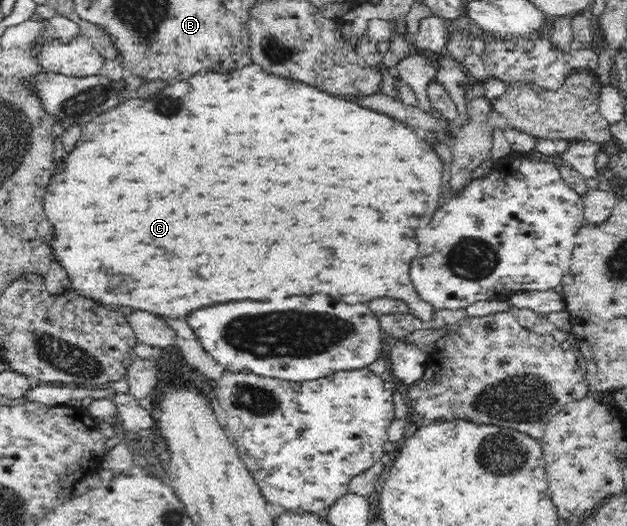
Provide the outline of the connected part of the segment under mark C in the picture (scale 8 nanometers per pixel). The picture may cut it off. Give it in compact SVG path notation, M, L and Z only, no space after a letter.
M250 64L240 70L235 70L235 73L231 73L231 75L221 75L220 73L201 75L197 73L188 80L177 82L177 85L169 85L165 91L159 91L159 93L151 95L149 99L139 101L139 99L135 99L135 96L126 99L123 105L96 115L82 126L83 131L81 131L79 141L67 151L67 155L63 155L61 159L55 161L55 171L49 177L49 183L47 183L47 189L45 189L45 197L43 197L43 209L45 209L47 219L51 223L51 229L53 229L47 247L51 251L51 255L57 259L59 265L63 267L63 272L70 281L71 290L81 297L103 303L108 307L127 307L127 309L134 309L134 311L149 311L153 315L160 316L161 318L165 317L165 319L171 319L171 321L175 321L175 319L189 319L189 315L193 311L207 309L207 307L213 307L213 305L225 305L225 303L233 303L233 301L269 301L269 299L279 299L279 297L289 297L289 295L300 295L300 297L327 295L327 297L335 297L337 301L345 301L345 303L367 304L371 299L390 297L403 301L408 307L408 311L419 318L424 327L432 327L436 313L435 306L431 305L431 302L427 302L425 298L422 298L415 289L414 283L411 277L409 277L409 267L411 267L412 261L399 261L399 259L403 257L405 251L411 253L411 249L415 249L415 247L407 247L407 243L405 243L405 215L425 217L425 215L433 215L433 211L437 209L437 201L439 201L439 193L441 193L441 175L445 173L437 153L431 147L427 147L411 129L407 129L401 122L397 123L397 121L393 121L389 117L383 117L379 113L361 109L359 105L343 101L339 97L333 97L333 95L327 97L327 93L321 93L321 91L311 89L307 85L273 79L274 74L269 75L271 77L267 77L267 73L257 64Z

